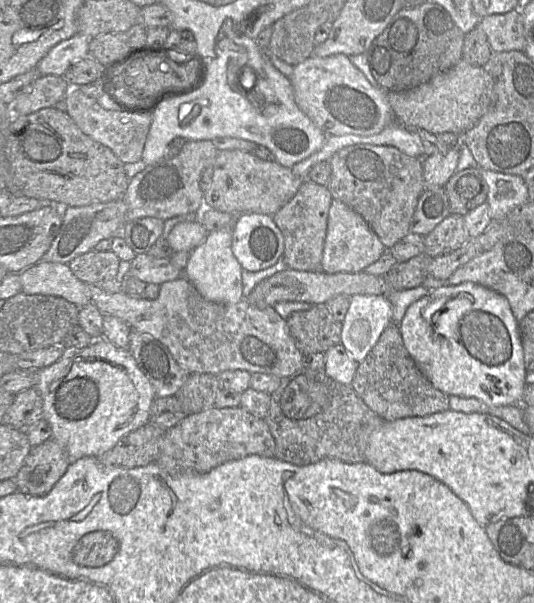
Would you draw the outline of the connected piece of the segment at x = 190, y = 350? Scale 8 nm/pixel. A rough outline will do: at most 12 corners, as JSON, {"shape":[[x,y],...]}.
{"shape":[[185,276],[155,300],[90,285],[188,374],[304,367],[273,307],[209,301]]}

